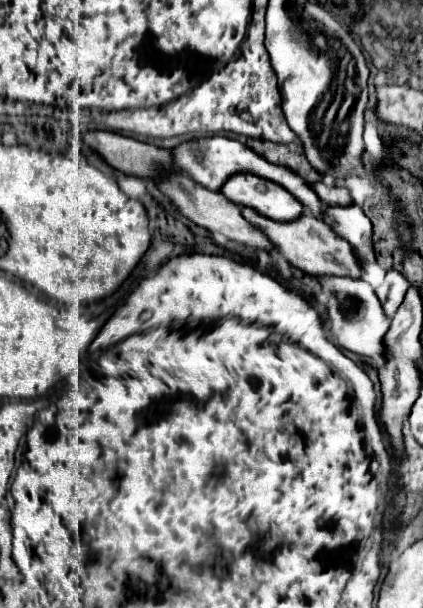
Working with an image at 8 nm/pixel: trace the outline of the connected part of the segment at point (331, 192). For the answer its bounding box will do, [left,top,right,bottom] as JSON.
[312,182,354,206]

